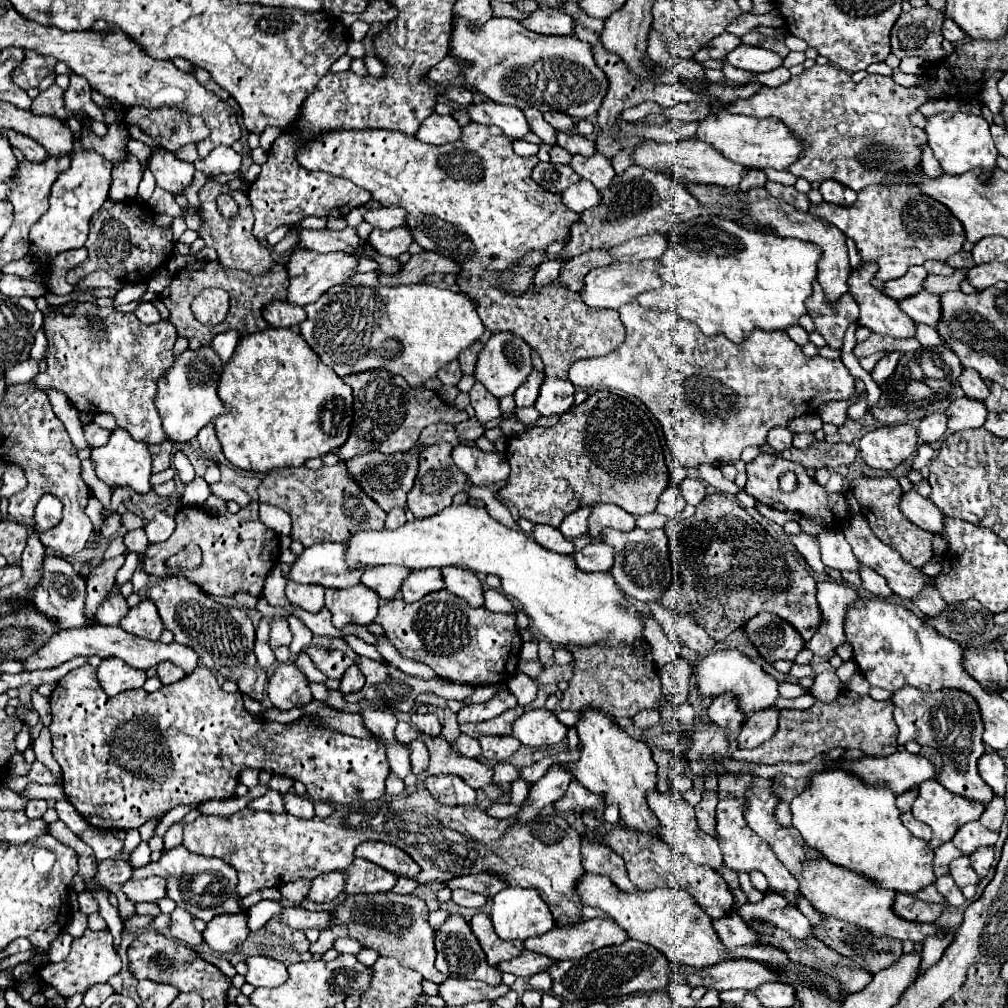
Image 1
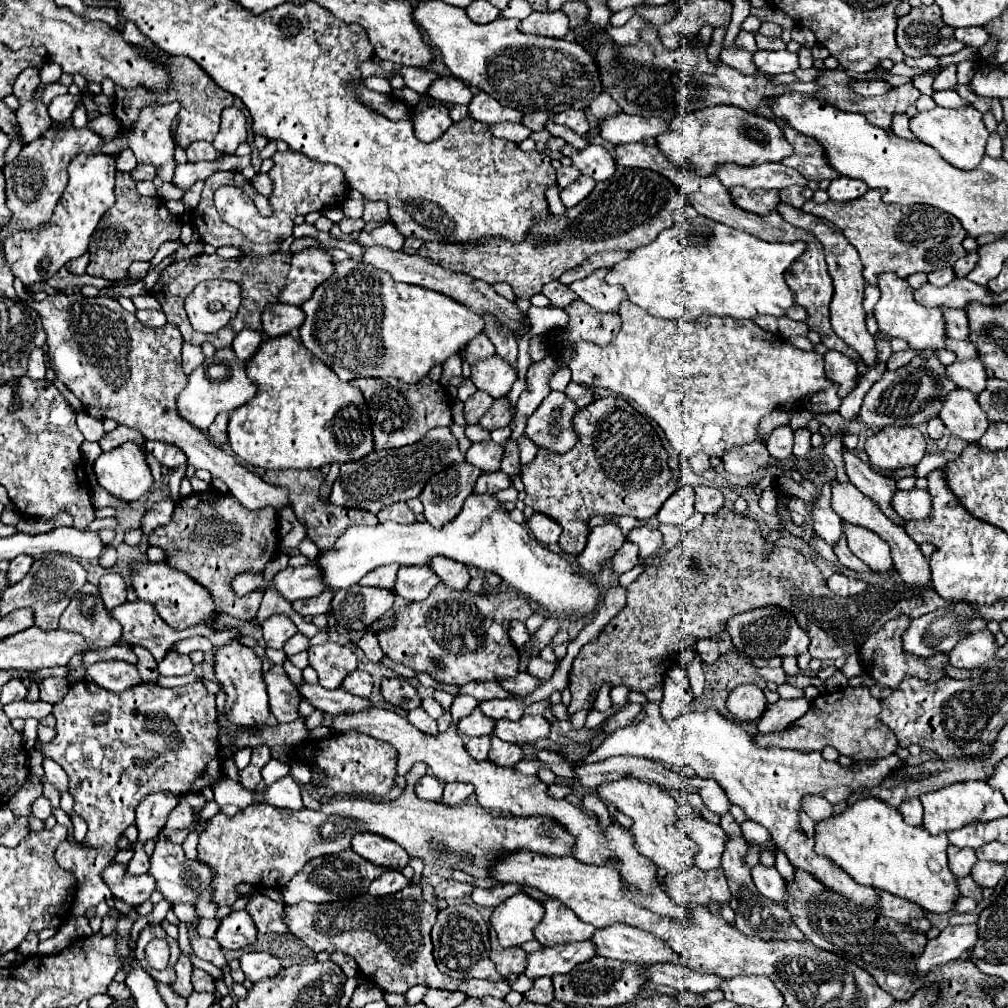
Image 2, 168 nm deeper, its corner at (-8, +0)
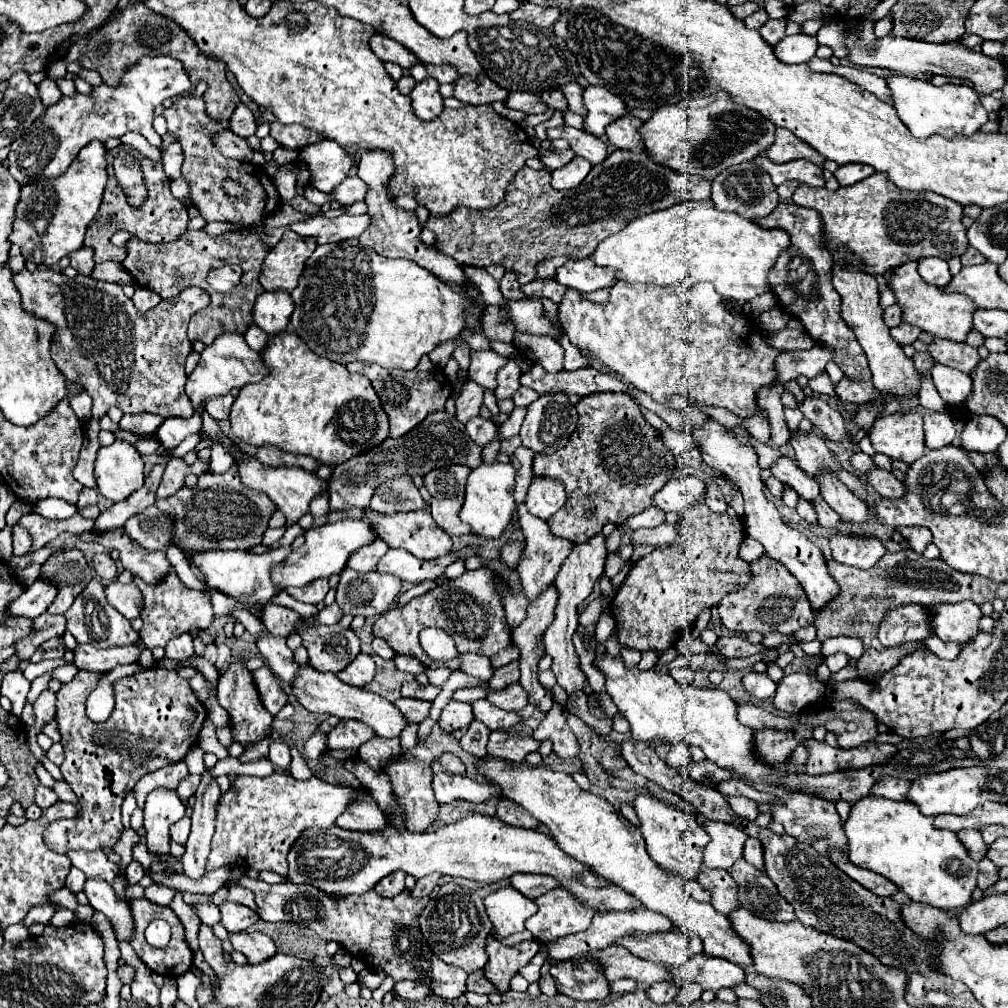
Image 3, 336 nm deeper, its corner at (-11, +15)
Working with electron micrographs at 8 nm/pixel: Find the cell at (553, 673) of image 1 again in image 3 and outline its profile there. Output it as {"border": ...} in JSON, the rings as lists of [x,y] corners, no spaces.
{"border":[[[466,655],[466,657],[460,657],[460,659],[462,659],[460,671],[468,673],[468,675],[474,675],[474,677],[482,677],[482,679],[494,677],[494,667],[492,667],[490,657],[484,657],[484,655]]]}

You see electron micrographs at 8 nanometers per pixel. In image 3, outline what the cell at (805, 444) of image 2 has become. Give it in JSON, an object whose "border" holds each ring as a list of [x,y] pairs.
{"border":[[[784,409],[784,413],[786,413],[786,423],[788,423],[790,431],[796,433],[798,427],[800,427],[800,421],[804,419],[802,411],[800,411],[800,409]]]}

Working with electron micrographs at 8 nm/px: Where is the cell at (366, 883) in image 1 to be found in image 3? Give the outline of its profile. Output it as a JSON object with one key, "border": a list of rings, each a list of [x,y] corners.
{"border":[[[396,871],[396,873],[386,875],[382,881],[378,881],[374,889],[382,897],[394,897],[404,889],[404,879],[406,879],[406,873],[404,871]]]}

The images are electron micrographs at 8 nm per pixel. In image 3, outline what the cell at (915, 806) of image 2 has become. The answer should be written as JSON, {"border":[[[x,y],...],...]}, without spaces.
{"border":[[[886,777],[882,781],[878,781],[878,785],[874,785],[872,795],[884,797],[884,799],[892,799],[892,801],[906,801],[906,793],[910,791],[910,781],[906,779],[894,779],[894,777]]]}

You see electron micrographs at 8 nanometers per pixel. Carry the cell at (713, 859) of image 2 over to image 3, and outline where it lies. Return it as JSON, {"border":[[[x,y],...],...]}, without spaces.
{"border":[[[706,821],[702,827],[710,835],[710,843],[704,849],[704,865],[710,869],[730,869],[742,857],[746,833],[724,821]]]}

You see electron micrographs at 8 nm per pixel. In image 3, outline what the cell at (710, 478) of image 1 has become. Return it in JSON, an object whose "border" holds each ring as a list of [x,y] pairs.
{"border":[[[668,429],[662,433],[662,441],[668,445],[668,449],[676,455],[680,453],[686,453],[686,451],[692,451],[694,449],[694,441],[690,437],[686,437],[686,433],[682,431],[674,431],[674,429]]]}

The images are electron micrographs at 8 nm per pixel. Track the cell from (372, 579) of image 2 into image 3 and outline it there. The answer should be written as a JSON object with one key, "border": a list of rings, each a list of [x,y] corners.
{"border":[[[376,541],[374,545],[368,545],[368,549],[358,549],[358,553],[354,553],[354,557],[350,557],[350,569],[360,571],[360,573],[368,573],[374,571],[378,561],[386,555],[390,547],[384,541]]]}

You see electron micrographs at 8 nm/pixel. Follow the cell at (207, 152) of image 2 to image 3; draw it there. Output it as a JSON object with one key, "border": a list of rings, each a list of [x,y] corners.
{"border":[[[224,129],[224,131],[216,133],[212,139],[214,139],[214,147],[216,147],[220,153],[224,153],[226,157],[250,161],[252,149],[248,147],[246,139],[238,137],[238,135],[236,135],[236,133],[232,133],[230,129]]]}

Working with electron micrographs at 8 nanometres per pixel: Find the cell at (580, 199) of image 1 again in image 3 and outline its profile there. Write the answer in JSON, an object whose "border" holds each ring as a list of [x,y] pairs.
{"border":[[[574,157],[562,169],[552,171],[552,185],[554,185],[554,189],[560,189],[560,191],[574,189],[574,187],[578,187],[586,179],[590,169],[592,169],[592,165],[586,159]]]}

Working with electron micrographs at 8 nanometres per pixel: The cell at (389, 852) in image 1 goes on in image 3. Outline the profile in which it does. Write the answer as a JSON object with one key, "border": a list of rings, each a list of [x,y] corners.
{"border":[[[362,797],[362,801],[354,801],[352,809],[346,809],[346,813],[342,813],[336,823],[342,829],[364,833],[376,833],[388,827],[386,815],[380,811],[372,797]]]}

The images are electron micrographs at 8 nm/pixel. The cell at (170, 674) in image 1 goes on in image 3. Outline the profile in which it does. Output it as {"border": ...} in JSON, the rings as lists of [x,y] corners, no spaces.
{"border":[[[188,633],[182,635],[182,637],[174,637],[166,645],[166,657],[168,659],[182,661],[182,659],[188,659],[190,655],[194,655],[194,645],[192,645],[192,637]]]}

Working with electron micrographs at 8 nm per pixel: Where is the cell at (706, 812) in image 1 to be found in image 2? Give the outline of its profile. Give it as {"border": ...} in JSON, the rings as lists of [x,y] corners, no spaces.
{"border":[[[729,812],[721,816],[721,828],[729,836],[727,850],[723,854],[723,872],[725,872],[727,884],[731,888],[731,908],[735,912],[735,926],[745,934],[755,934],[755,936],[761,936],[763,940],[787,940],[787,938],[803,940],[805,936],[793,924],[789,912],[785,908],[779,908],[779,904],[771,904],[771,900],[767,900],[755,888],[755,884],[751,880],[751,874],[749,874],[749,866],[745,864],[747,844],[745,844],[745,840],[741,840],[741,828]]]}

